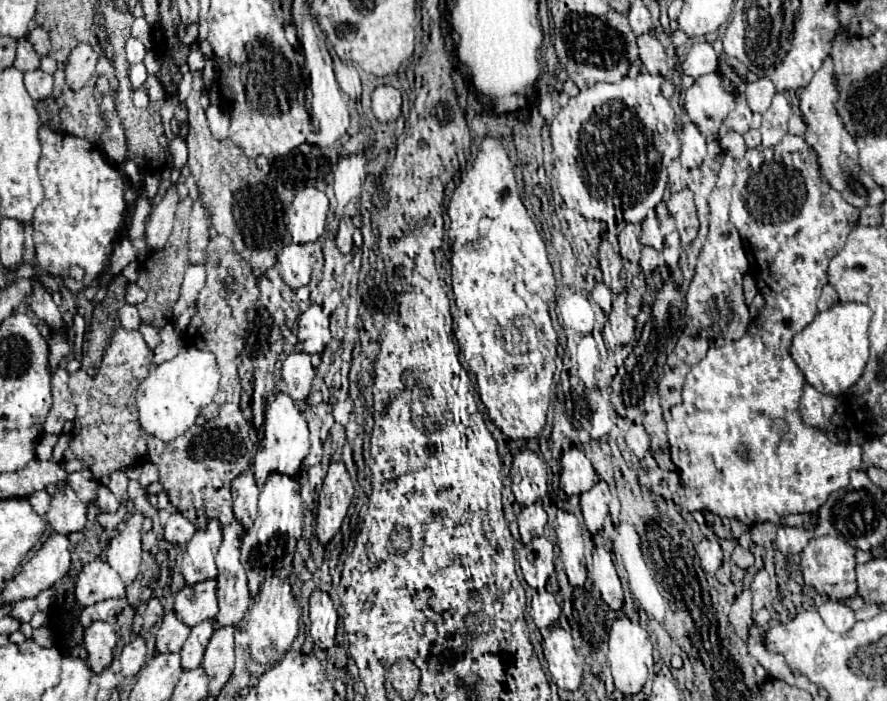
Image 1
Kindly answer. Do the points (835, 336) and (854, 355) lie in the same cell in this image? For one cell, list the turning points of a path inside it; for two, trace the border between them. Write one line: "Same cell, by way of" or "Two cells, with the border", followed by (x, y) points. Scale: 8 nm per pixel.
Same cell, by way of (848, 345)

